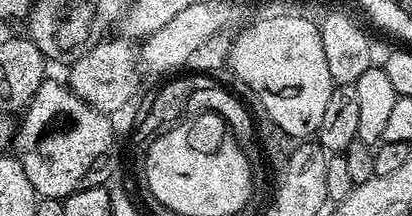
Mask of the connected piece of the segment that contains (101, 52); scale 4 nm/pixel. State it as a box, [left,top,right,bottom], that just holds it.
[68,39,140,115]

